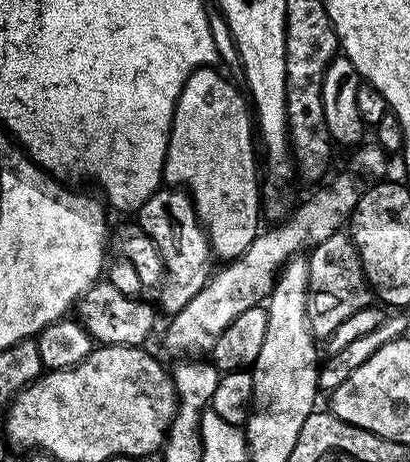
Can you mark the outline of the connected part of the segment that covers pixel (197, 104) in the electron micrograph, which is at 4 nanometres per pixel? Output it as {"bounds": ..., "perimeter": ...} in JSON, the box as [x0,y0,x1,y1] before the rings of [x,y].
{"bounds":[163,67,262,263],"perimeter":[[[216,67],[195,69],[190,79],[186,79],[182,95],[178,95],[166,147],[163,184],[179,187],[190,194],[196,216],[200,218],[213,254],[221,262],[227,263],[242,255],[242,251],[246,251],[246,247],[250,247],[250,243],[256,238],[261,228],[262,201],[260,205],[260,189],[256,186],[258,145],[254,140],[254,117],[250,112],[249,102],[245,94],[241,90],[240,94],[218,70]]]}

